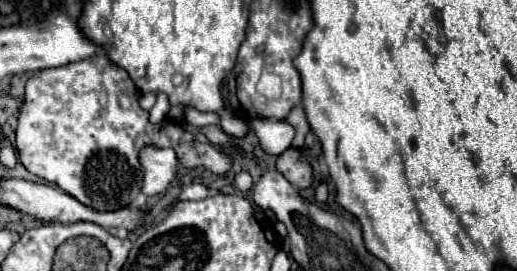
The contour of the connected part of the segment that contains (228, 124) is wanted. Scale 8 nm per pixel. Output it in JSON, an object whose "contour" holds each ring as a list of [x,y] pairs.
{"contour":[[[221,116],[221,128],[231,136],[245,136],[249,124],[245,120],[235,120],[235,116]]]}

